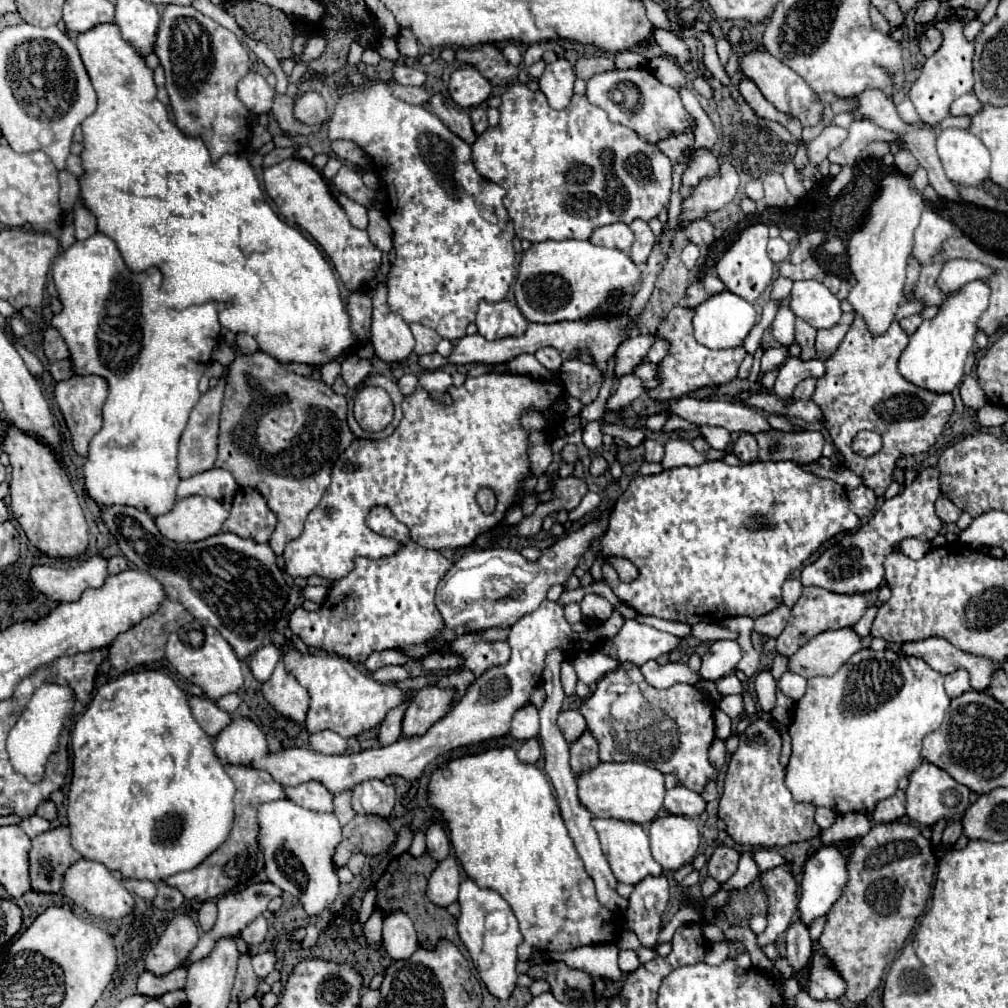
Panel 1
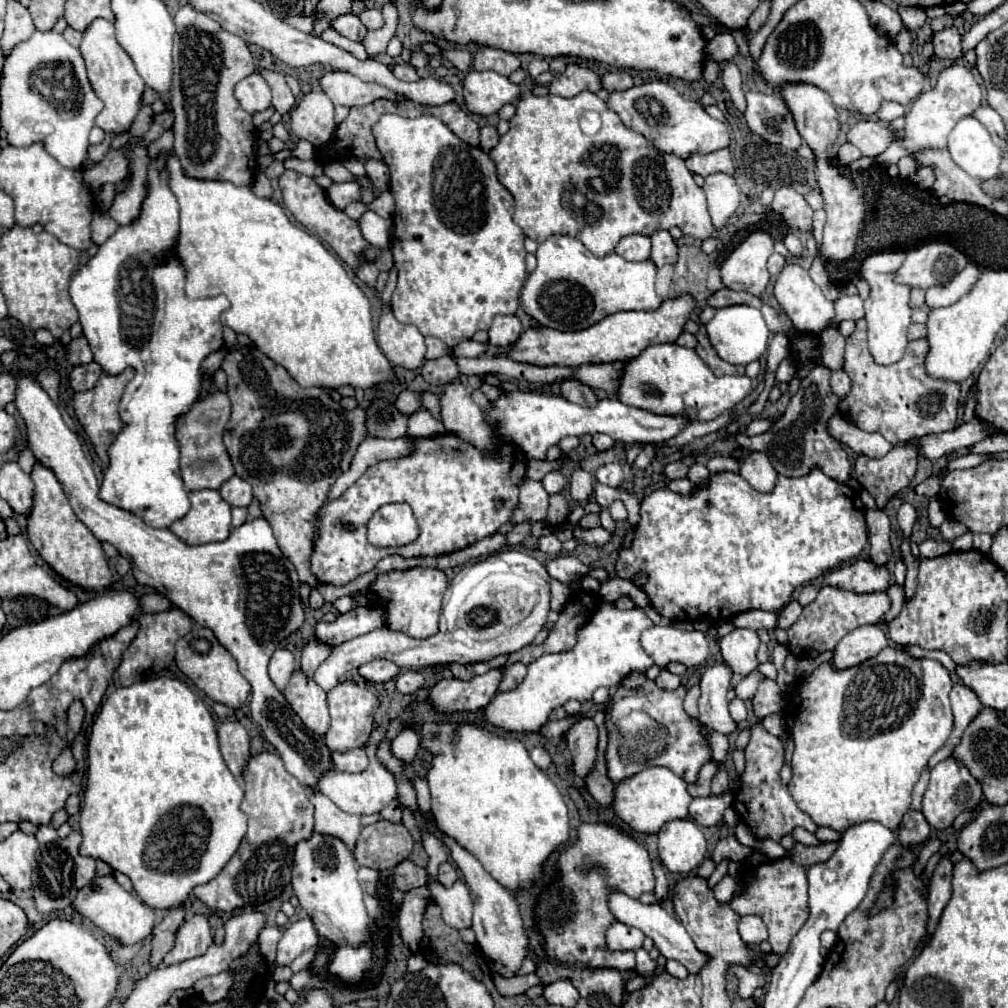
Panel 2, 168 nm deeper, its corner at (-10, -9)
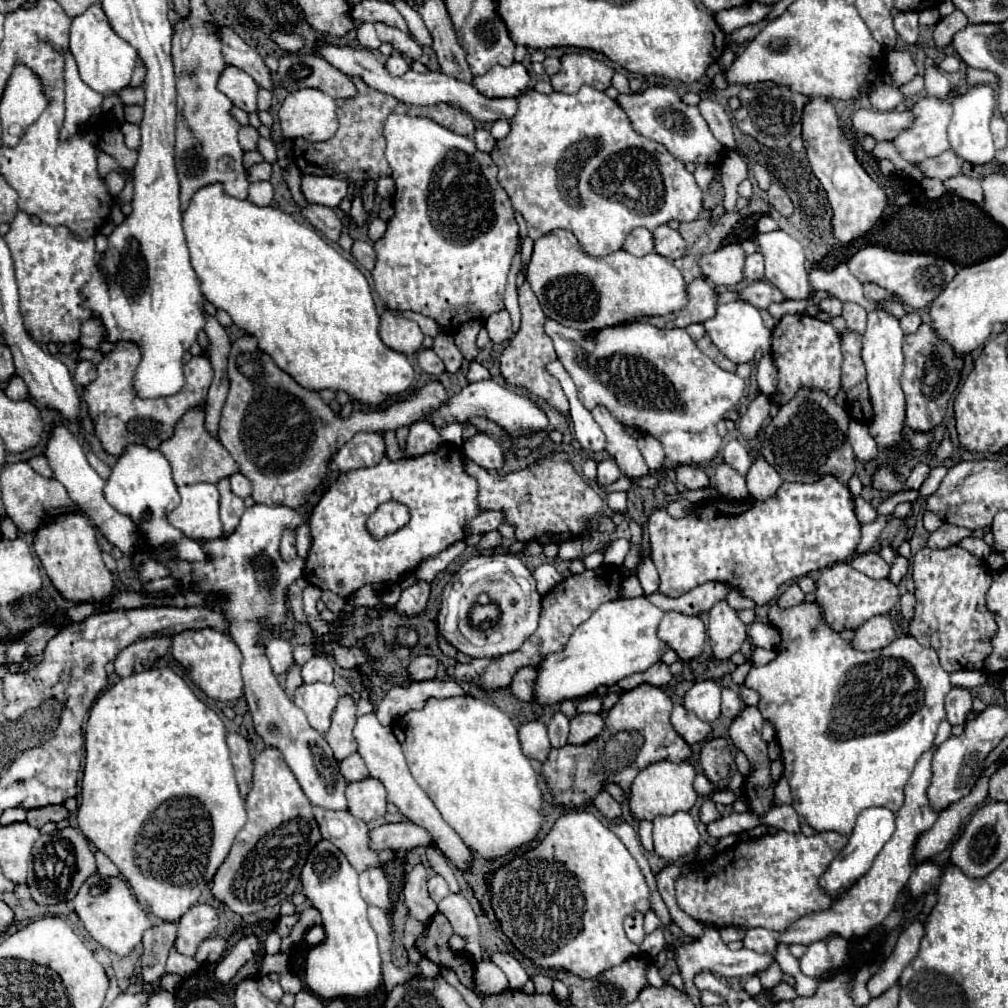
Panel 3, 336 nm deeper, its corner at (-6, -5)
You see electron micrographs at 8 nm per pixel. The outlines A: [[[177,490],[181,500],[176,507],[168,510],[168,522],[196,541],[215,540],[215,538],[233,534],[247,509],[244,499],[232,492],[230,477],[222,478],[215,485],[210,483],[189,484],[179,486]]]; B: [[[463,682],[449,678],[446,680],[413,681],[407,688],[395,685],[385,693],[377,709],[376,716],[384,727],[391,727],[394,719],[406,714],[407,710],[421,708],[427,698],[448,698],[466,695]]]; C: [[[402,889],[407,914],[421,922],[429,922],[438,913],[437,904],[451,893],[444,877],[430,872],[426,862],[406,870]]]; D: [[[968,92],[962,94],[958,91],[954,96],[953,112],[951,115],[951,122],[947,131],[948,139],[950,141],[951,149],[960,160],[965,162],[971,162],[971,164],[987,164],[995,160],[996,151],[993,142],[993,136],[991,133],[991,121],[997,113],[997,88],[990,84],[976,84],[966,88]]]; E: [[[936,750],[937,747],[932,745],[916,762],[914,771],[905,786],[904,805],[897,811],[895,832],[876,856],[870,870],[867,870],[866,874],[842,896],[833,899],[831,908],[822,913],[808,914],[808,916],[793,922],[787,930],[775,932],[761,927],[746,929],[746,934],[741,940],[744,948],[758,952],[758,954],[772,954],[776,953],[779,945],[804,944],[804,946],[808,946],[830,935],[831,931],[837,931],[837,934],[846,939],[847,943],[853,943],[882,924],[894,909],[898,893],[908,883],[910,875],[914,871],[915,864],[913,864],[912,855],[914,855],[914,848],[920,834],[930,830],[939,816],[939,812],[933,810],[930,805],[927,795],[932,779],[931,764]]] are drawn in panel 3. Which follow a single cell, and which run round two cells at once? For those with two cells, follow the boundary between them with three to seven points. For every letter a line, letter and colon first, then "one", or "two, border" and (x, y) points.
A: two, border (215, 484), (219, 494), (218, 517), (222, 525), (222, 536)
B: one
C: two, border (430, 872), (427, 877), (426, 889), (427, 894), (436, 905)
D: one
E: one

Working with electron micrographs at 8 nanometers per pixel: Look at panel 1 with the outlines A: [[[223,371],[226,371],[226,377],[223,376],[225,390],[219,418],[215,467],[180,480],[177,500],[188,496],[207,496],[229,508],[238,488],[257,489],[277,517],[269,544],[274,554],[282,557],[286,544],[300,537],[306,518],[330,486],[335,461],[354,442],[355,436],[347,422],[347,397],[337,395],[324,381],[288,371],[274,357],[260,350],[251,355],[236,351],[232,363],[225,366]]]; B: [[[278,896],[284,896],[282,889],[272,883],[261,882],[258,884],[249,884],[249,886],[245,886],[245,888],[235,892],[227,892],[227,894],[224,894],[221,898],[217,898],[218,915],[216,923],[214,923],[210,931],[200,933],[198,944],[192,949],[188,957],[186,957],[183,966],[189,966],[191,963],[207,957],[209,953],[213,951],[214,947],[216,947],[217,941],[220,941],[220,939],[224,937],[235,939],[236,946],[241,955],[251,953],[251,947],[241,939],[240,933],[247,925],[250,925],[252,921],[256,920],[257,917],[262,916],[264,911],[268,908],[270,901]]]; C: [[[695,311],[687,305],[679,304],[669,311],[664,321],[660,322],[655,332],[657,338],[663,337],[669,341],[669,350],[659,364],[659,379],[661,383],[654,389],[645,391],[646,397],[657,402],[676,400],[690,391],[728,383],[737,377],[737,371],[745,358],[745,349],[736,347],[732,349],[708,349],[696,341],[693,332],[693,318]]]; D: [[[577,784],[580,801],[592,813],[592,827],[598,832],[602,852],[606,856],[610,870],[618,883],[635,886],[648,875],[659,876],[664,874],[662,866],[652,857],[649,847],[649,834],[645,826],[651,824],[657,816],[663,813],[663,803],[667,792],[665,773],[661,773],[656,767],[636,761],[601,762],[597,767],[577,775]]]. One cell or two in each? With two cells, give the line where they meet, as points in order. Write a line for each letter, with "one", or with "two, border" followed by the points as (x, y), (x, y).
A: two, border (215, 466), (225, 468), (239, 487)
B: one
C: one
D: two, border (593, 817), (618, 818), (645, 825)

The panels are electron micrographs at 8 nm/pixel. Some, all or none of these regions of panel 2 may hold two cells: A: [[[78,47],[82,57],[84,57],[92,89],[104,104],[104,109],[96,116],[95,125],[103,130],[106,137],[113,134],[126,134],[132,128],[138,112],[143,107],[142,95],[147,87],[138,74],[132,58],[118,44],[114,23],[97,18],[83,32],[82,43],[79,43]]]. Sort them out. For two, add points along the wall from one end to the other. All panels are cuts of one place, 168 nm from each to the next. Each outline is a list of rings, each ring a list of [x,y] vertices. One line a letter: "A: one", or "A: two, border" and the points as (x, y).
A: one

